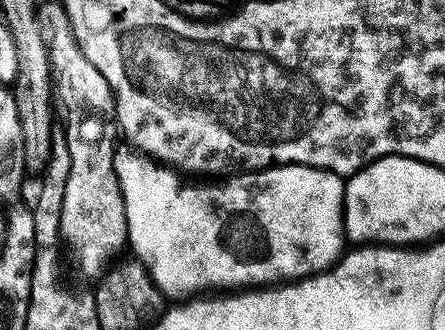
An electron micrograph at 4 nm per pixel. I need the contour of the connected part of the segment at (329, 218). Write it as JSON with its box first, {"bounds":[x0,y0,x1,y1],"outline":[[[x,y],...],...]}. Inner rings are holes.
{"bounds":[114,149,346,299],"outline":[[[117,149],[114,154],[116,174],[119,176],[121,190],[124,196],[124,206],[127,212],[128,242],[135,257],[146,267],[161,294],[172,298],[191,299],[200,296],[203,290],[220,290],[216,292],[240,292],[245,288],[268,288],[281,280],[301,280],[314,274],[323,274],[329,268],[335,267],[346,250],[344,229],[344,189],[345,179],[328,170],[319,170],[313,166],[270,166],[266,170],[255,172],[240,172],[227,180],[220,180],[217,186],[183,186],[181,175],[177,171],[131,149]]]}

